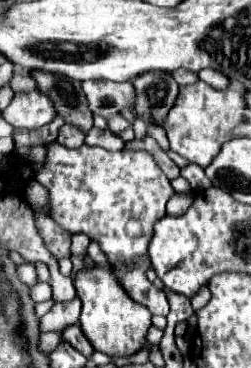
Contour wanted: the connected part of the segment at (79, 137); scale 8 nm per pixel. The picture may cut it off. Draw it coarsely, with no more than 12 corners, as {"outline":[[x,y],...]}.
{"outline":[[64,124],[58,142],[68,148],[84,144],[86,134],[76,126]]}

